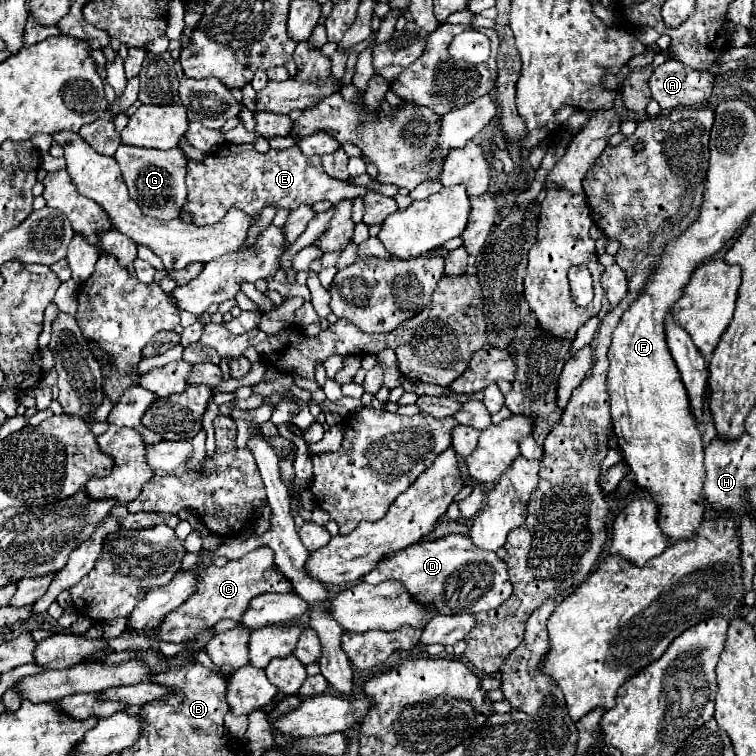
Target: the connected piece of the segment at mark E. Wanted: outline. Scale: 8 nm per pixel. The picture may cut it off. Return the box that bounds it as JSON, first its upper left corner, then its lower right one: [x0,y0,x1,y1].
[184,143,372,225]

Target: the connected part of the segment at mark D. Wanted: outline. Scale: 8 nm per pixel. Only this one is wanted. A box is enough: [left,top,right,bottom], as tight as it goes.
[366,535,512,615]

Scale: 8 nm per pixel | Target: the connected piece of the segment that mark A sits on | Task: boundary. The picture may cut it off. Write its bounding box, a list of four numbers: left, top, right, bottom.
[648,59,714,109]

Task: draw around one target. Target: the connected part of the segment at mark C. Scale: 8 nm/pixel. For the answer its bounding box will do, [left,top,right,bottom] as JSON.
[160,547,292,645]

